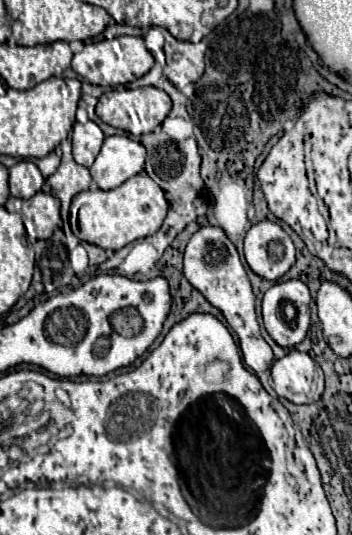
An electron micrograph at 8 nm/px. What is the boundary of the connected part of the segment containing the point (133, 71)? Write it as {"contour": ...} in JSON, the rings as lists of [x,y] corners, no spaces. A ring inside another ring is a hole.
{"contour":[[[129,35],[120,36],[111,42],[108,42],[108,40],[88,42],[72,58],[72,70],[80,78],[84,78],[86,82],[98,84],[98,86],[118,86],[118,84],[131,83],[136,78],[144,76],[152,68],[152,64],[154,64],[154,58],[152,58],[152,54],[146,48],[144,39]],[[112,49],[114,52],[112,52]]]}

